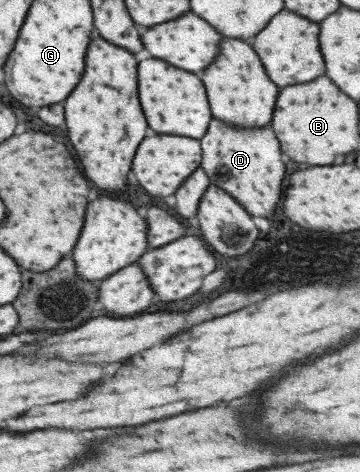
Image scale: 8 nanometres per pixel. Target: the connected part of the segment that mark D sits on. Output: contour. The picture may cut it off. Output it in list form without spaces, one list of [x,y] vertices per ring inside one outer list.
[[[216,118],[211,120],[206,134],[200,138],[200,168],[208,177],[209,184],[232,196],[246,214],[268,218],[280,200],[280,186],[284,178],[284,164],[280,160],[282,152],[270,126],[264,130],[248,130],[230,126]]]

